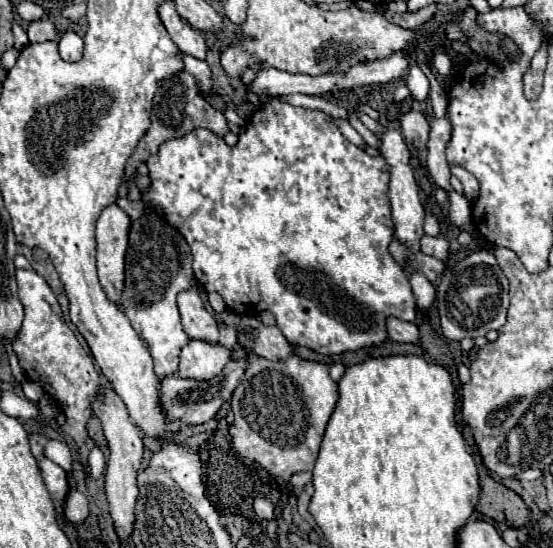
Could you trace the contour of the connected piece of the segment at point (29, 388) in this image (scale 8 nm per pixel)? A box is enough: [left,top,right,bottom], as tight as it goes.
[21,381,43,402]

